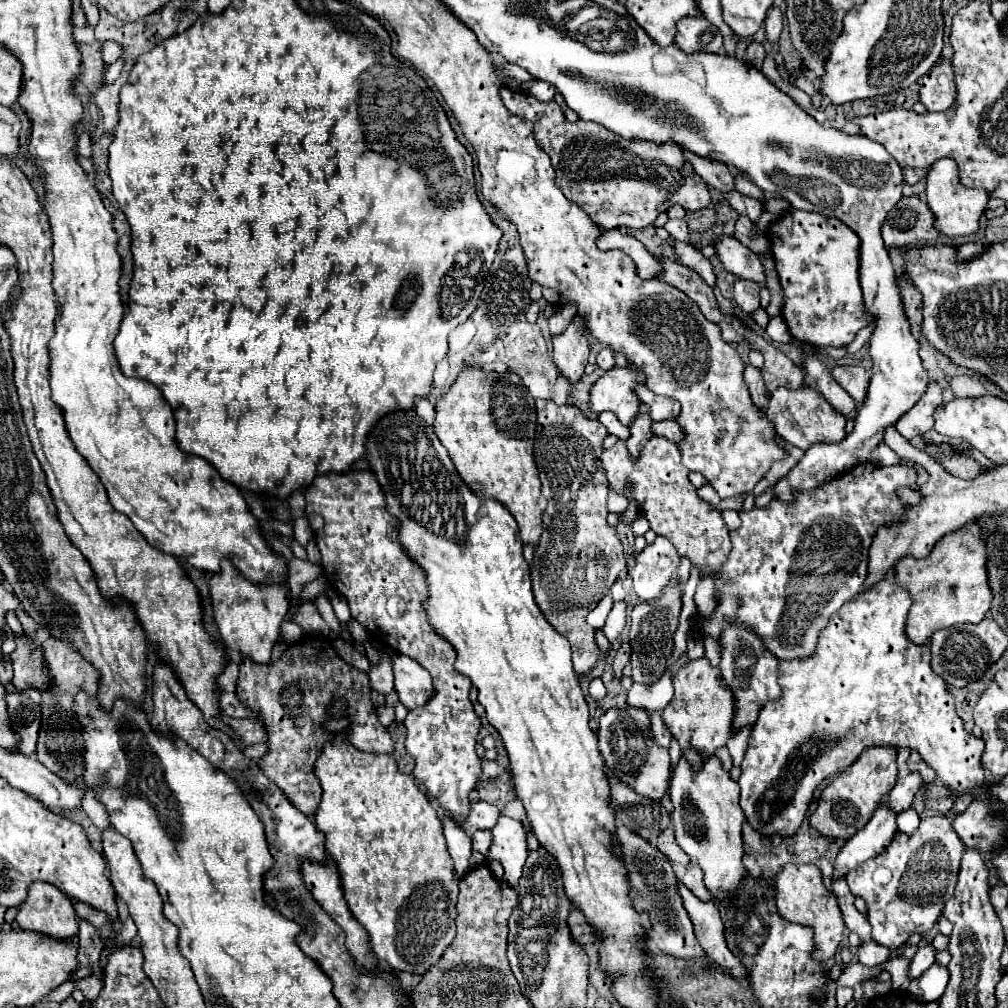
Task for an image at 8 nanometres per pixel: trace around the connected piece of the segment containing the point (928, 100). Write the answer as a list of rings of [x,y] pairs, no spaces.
[[[942,57],[926,75],[918,79],[918,87],[920,87],[920,101],[928,111],[946,111],[956,97],[950,59]]]

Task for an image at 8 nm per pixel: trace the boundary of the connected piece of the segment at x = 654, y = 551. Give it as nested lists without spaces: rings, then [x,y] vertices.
[[[656,537],[642,553],[636,555],[636,567],[632,569],[634,591],[642,601],[656,599],[662,589],[674,579],[680,565],[680,555],[666,537]]]

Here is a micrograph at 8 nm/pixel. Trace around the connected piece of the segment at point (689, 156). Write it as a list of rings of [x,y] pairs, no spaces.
[[[684,149],[684,159],[694,167],[694,171],[708,183],[710,187],[716,187],[720,191],[732,191],[734,189],[734,175],[732,169],[716,159],[704,159]]]

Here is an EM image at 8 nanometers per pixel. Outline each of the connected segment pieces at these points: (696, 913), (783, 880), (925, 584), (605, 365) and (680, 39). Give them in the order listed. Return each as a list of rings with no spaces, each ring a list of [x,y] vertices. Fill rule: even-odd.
[[[678,883],[678,891],[680,897],[684,901],[684,907],[688,911],[688,917],[694,925],[694,933],[696,939],[700,941],[702,949],[706,951],[706,955],[716,963],[716,965],[724,965],[726,973],[730,977],[744,977],[746,969],[740,963],[738,957],[732,955],[732,951],[726,947],[726,937],[724,937],[724,923],[720,919],[720,911],[716,907],[716,903],[706,903],[700,901],[696,895],[692,895],[692,891],[688,891],[684,887],[684,883]]]
[[[786,865],[776,875],[776,909],[782,919],[790,923],[800,923],[814,931],[814,961],[826,961],[834,957],[842,935],[844,935],[844,921],[840,907],[836,903],[836,895],[828,891],[822,883],[822,873],[816,865]]]
[[[966,525],[952,535],[944,535],[926,559],[902,559],[896,563],[896,581],[910,593],[912,607],[906,619],[906,637],[914,645],[924,645],[932,633],[956,623],[980,623],[990,605],[992,593],[986,575],[986,547],[978,525]]]
[[[602,349],[600,353],[598,353],[598,367],[600,369],[604,369],[604,371],[608,371],[608,369],[612,369],[616,365],[616,361],[614,361],[614,351],[612,349]]]
[[[706,17],[680,19],[678,33],[676,33],[676,45],[688,55],[700,53],[700,51],[708,51],[708,53],[716,53],[716,55],[724,53],[722,35]]]

